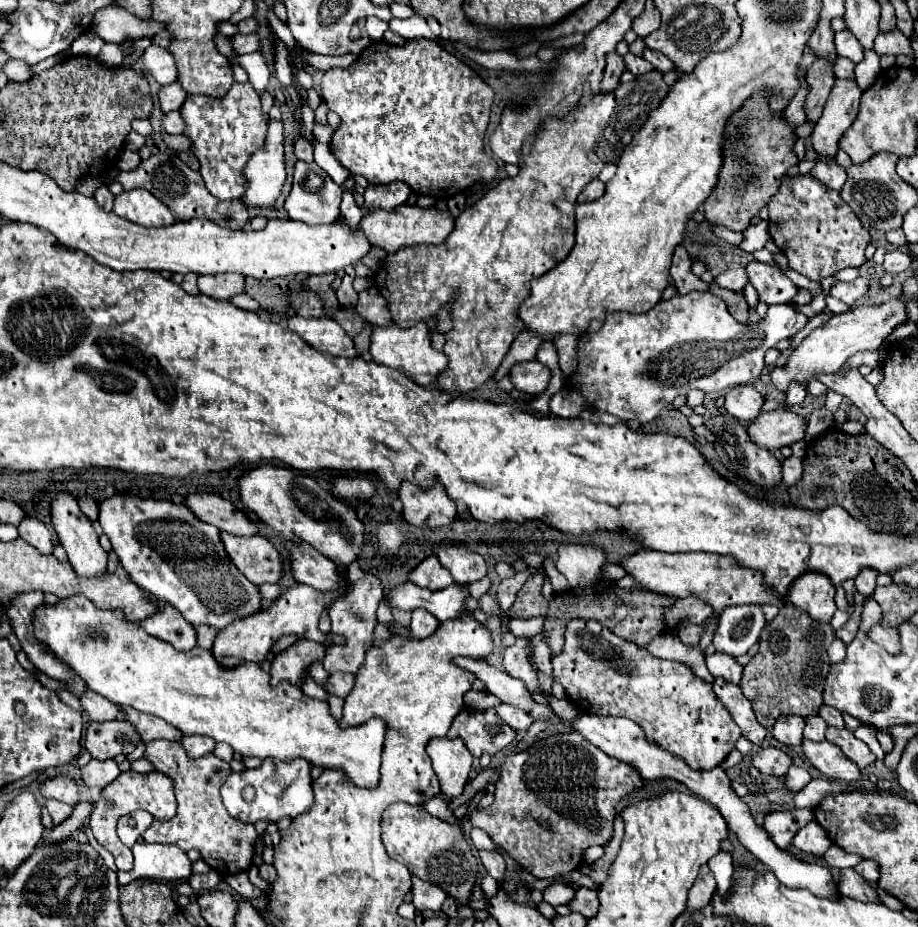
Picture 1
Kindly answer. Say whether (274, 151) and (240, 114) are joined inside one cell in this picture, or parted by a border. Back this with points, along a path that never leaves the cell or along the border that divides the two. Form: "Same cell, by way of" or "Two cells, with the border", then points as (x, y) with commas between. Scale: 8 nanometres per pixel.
Two cells, with the border (241, 199), (246, 192), (246, 185), (248, 184), (247, 177), (244, 175), (244, 169), (250, 157), (258, 149), (263, 149), (267, 145), (270, 119)

